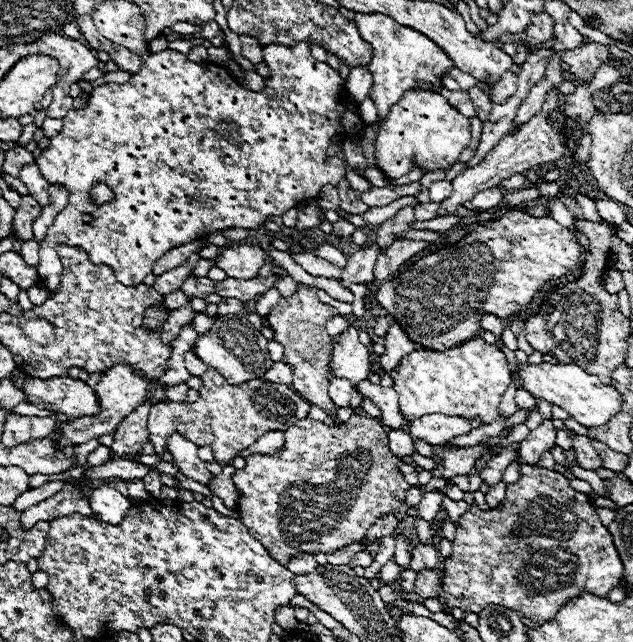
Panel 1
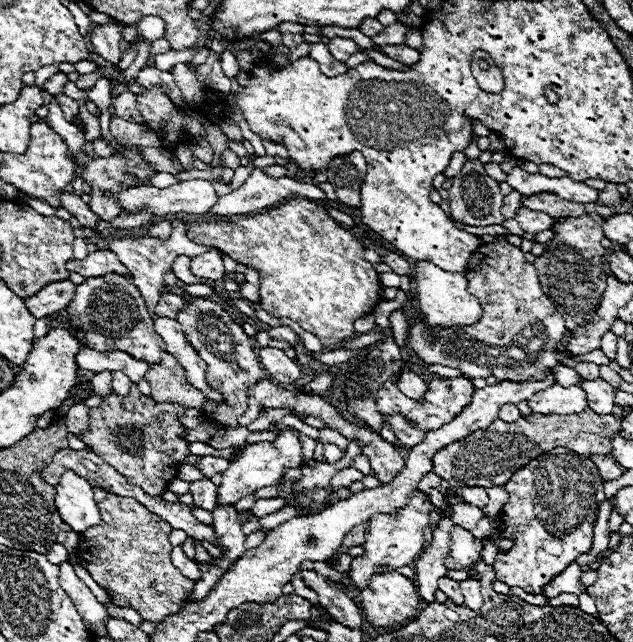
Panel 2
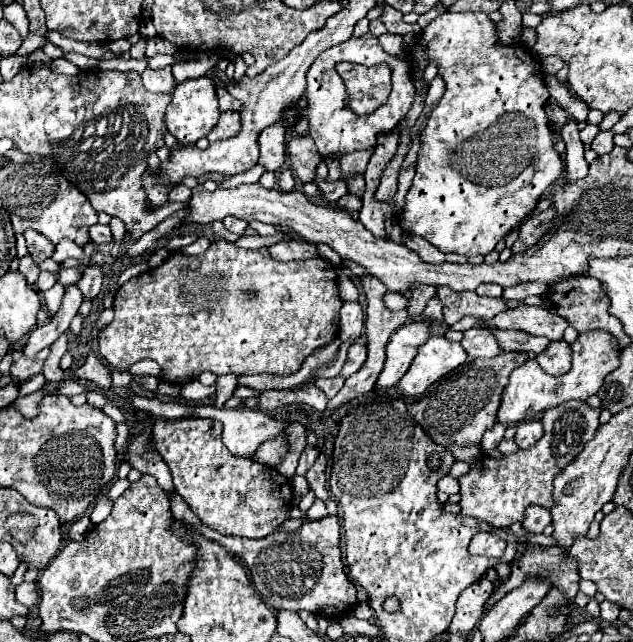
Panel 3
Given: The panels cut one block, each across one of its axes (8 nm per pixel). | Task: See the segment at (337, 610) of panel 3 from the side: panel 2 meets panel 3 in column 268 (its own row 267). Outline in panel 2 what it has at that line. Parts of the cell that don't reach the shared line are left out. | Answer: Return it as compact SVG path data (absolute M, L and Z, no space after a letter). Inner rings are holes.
M598 214L582 218L556 218L554 238L546 242L546 250L532 264L538 270L542 290L554 302L558 314L564 316L568 330L576 330L590 322L600 306L600 298L606 290L606 250L600 240L604 238L602 230L604 218Z

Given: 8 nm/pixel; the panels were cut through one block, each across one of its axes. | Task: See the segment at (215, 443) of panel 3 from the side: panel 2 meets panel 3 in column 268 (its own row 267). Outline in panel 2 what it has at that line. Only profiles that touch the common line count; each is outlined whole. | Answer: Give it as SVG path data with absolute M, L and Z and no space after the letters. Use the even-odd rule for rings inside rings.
M500 240L496 244L484 244L480 246L466 266L466 278L468 278L468 290L474 294L484 310L484 316L474 326L458 328L456 342L448 342L448 330L430 328L422 318L418 318L408 336L410 348L422 358L424 364L442 364L462 370L468 378L488 378L496 376L498 380L510 380L510 382L528 382L528 380L544 380L548 372L558 364L558 344L566 338L568 330L564 324L564 318L554 310L552 302L546 298L546 294L540 288L538 272L532 264L524 260L522 250L516 246Z

